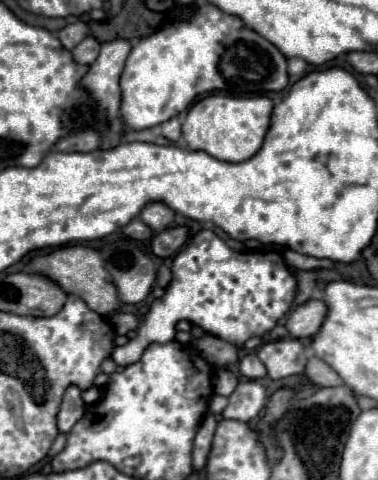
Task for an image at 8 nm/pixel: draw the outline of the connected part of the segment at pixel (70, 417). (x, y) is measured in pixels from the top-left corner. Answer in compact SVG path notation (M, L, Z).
M72 385L70 389L66 389L64 401L62 401L62 407L60 407L60 413L58 413L60 433L70 431L84 417L84 413L86 413L86 403L80 395L80 389Z

